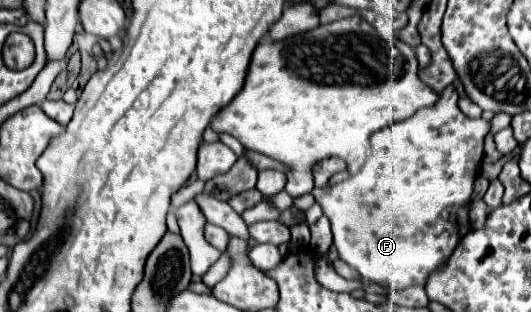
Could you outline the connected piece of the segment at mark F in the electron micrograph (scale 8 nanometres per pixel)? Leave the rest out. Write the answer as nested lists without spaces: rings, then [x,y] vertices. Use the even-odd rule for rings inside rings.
[[[452,85],[442,93],[436,105],[420,109],[410,119],[376,131],[372,135],[372,155],[360,173],[344,179],[332,189],[312,191],[332,223],[334,245],[340,259],[354,267],[362,279],[390,289],[424,285],[428,275],[450,257],[470,231],[470,195],[474,179],[480,173],[482,145],[488,133],[490,121],[482,117],[470,119],[458,109],[458,93]]]

